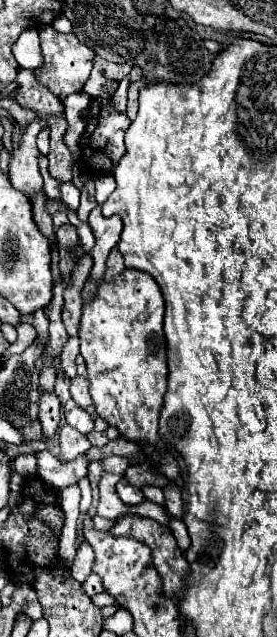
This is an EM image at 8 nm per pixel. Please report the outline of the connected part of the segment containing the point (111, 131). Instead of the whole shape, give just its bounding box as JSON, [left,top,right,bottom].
[79,80,131,174]

